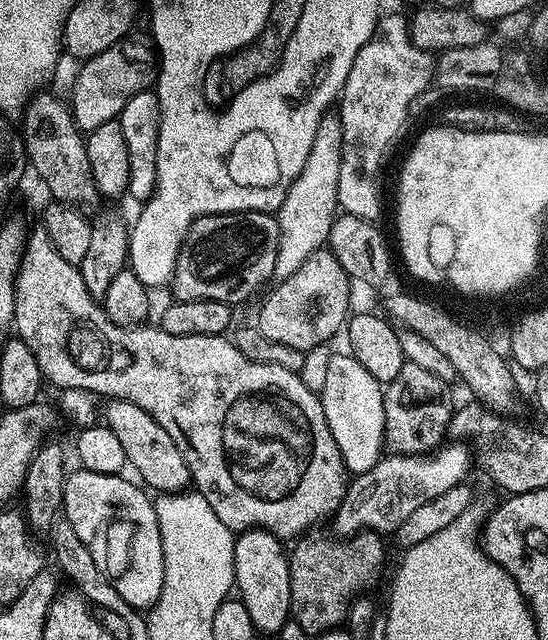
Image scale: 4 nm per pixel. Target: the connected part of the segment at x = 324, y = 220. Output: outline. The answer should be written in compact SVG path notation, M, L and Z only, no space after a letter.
M327 115L320 119L320 125L316 127L316 139L312 139L312 151L308 151L308 159L300 170L300 175L288 187L288 195L284 195L284 203L276 211L278 226L280 227L280 247L276 255L274 277L278 281L288 279L292 271L300 268L300 263L308 259L316 250L323 248L329 242L332 223L339 212L338 184L340 183L340 163L342 162L342 124L336 115Z

